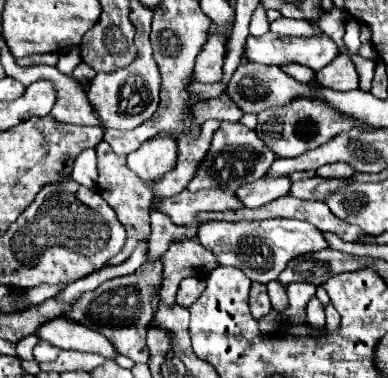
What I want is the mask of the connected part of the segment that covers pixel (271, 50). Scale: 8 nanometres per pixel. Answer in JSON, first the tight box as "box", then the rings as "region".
{"box":[246,31,338,71],"region":[[[268,31],[262,37],[248,37],[246,47],[250,61],[266,65],[300,63],[312,71],[320,71],[338,57],[338,47],[328,35],[302,39]]]}

